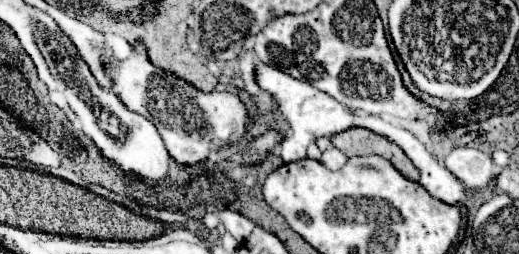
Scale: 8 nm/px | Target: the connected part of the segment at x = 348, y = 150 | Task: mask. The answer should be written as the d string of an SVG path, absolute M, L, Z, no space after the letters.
M348 128L344 132L334 134L332 144L342 150L348 158L352 156L370 156L370 154L378 154L382 158L386 158L388 162L392 162L392 166L404 174L408 180L418 180L420 172L418 168L410 162L410 158L400 150L398 144L390 142L384 136L378 136L366 128Z

